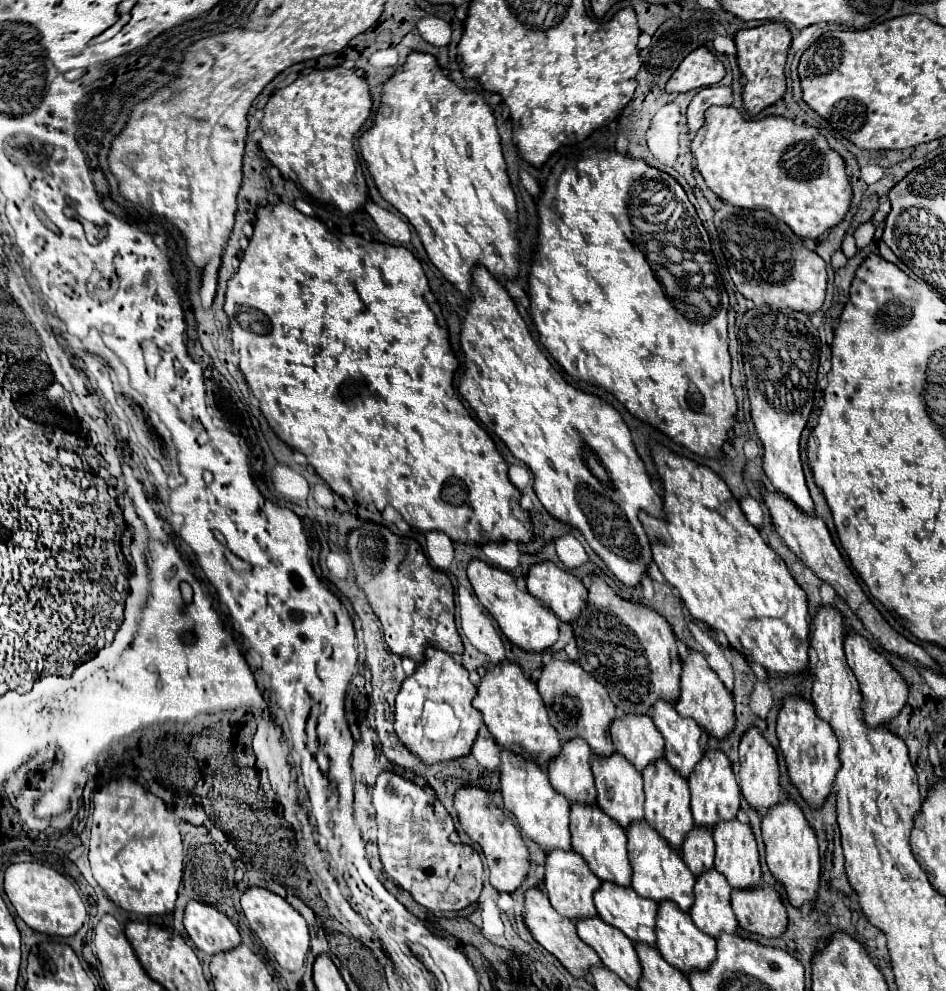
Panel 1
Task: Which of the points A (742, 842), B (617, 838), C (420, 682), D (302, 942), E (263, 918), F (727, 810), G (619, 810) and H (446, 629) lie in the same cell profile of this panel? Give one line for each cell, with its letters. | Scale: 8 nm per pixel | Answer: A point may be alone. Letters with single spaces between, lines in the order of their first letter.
A
B
C
D E
F
G
H

